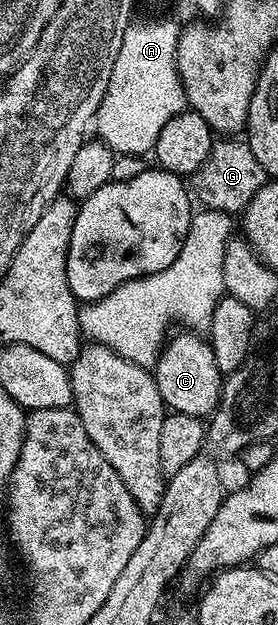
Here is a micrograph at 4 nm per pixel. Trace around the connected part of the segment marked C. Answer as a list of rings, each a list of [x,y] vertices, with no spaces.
[[[196,332],[180,333],[184,334],[173,333],[165,341],[164,348],[156,359],[154,377],[158,384],[158,392],[171,413],[204,420],[220,403],[222,375],[218,364],[214,364],[214,352],[207,341]]]

